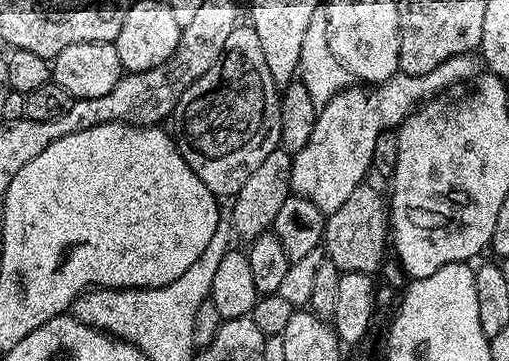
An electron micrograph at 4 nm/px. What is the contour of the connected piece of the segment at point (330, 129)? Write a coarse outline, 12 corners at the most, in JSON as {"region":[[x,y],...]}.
{"region":[[470,53],[318,107],[292,191],[324,216],[364,185],[379,134],[478,78]]}

